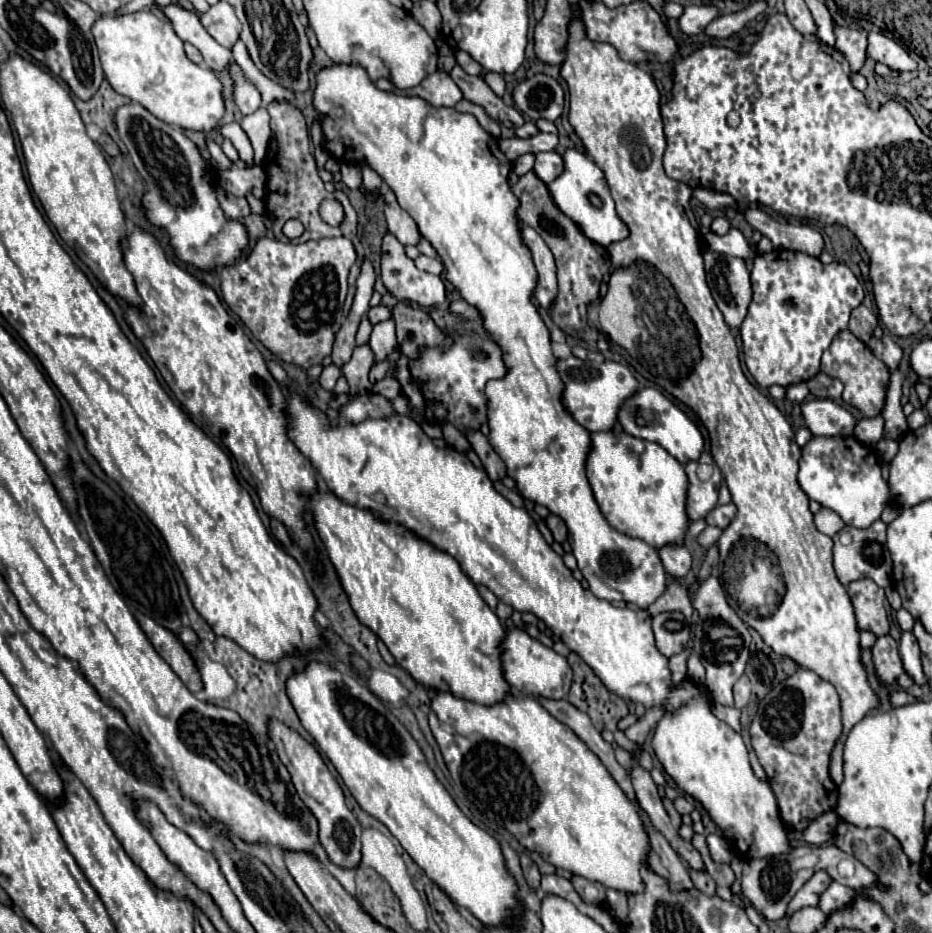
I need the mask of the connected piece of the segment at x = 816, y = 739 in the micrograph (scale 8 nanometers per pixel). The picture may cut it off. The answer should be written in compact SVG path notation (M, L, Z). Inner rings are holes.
M799 668L761 700L749 732L759 764L775 792L779 816L789 828L803 832L819 814L835 810L837 786L829 776L829 756L841 736L841 708L833 684Z

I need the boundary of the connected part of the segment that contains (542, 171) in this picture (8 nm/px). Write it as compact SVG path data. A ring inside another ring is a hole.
M539 152L535 160L535 174L545 182L553 182L563 170L563 158L557 152Z

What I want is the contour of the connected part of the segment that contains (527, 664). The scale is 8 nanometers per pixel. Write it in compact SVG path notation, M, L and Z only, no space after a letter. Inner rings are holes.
M511 630L507 632L507 638L503 640L503 672L505 680L531 696L547 696L547 698L565 698L571 686L571 668L567 664L567 658L557 654L553 648L543 646L541 642L533 640L527 632L523 630Z

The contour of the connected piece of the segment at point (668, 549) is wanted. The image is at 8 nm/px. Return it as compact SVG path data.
M665 546L659 550L661 562L671 578L679 580L691 570L691 554L685 546Z

